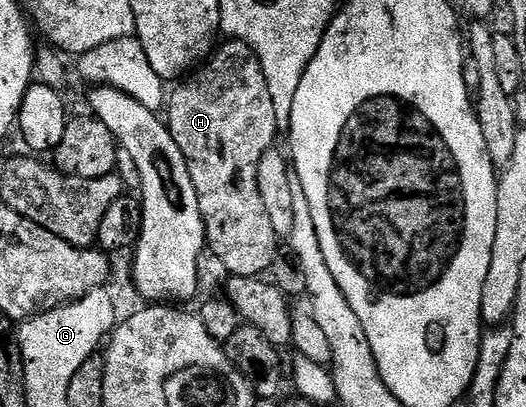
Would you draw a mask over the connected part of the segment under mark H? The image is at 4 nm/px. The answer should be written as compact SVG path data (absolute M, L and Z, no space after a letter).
M230 39L226 41L222 48L220 47L213 52L209 62L199 66L185 81L179 82L175 86L179 86L175 91L173 88L172 94L168 99L168 111L170 107L168 126L172 137L176 141L176 145L180 145L180 153L184 153L184 161L188 165L188 173L192 177L192 185L196 185L196 197L200 201L200 213L202 214L204 229L206 230L206 246L208 250L224 261L224 265L227 266L231 276L252 279L265 276L273 268L274 258L280 246L280 236L276 233L276 229L272 229L272 221L268 218L268 209L264 209L264 197L260 197L260 185L258 184L260 161L264 157L264 153L275 146L274 138L280 134L280 128L276 121L272 97L268 93L268 81L264 81L264 69L260 69L260 61L256 57L256 53L248 44L242 43L238 39Z

